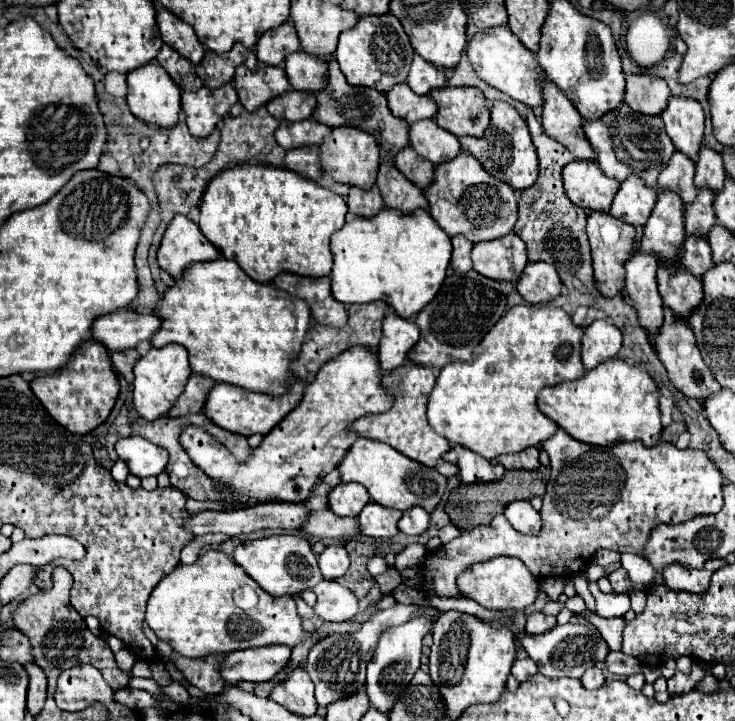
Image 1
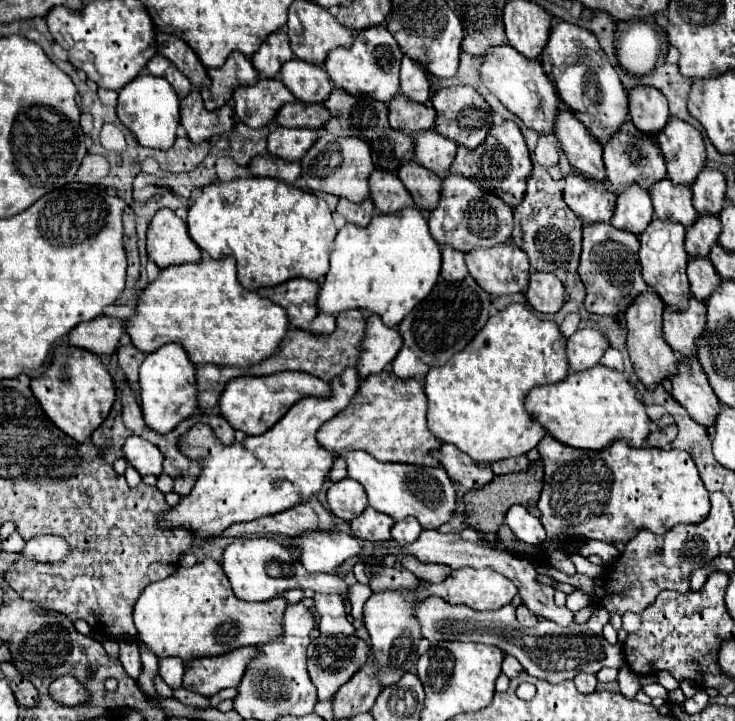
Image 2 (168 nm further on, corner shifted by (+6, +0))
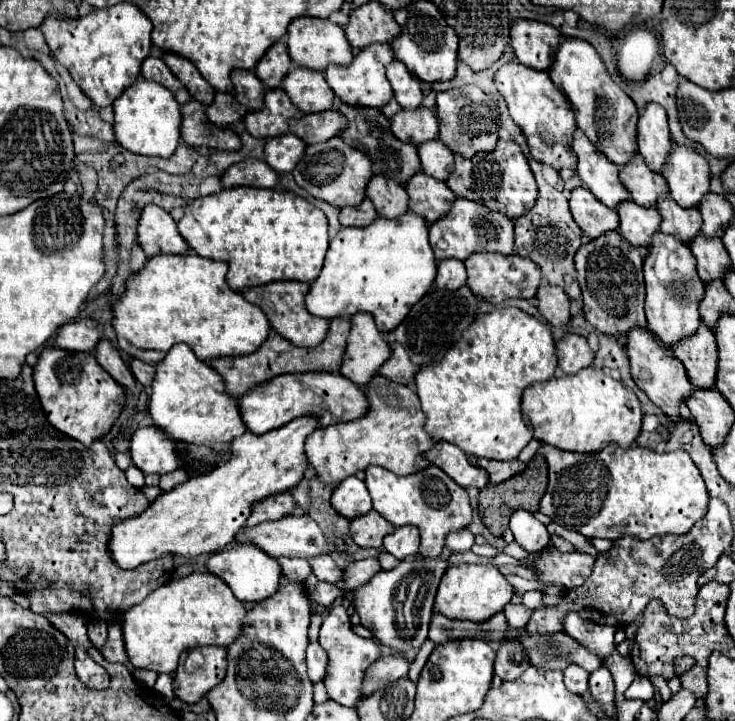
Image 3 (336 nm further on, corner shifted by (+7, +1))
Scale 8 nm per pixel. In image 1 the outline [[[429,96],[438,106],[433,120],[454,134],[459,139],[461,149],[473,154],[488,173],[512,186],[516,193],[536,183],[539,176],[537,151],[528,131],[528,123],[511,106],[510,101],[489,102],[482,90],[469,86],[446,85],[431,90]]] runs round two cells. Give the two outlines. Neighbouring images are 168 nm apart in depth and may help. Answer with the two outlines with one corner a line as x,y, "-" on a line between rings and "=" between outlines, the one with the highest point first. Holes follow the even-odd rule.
444,86
429,93
438,111
434,121
458,139
464,136
480,138
488,128
491,103
482,90
469,86
=
493,100
490,102
491,118
488,128
480,138
474,136
464,136
459,138
461,149
467,150
479,160
488,173
503,180
513,190
519,191
528,188
536,183
539,176
539,161
536,148
531,140
528,131
528,123
522,115
511,106
510,101

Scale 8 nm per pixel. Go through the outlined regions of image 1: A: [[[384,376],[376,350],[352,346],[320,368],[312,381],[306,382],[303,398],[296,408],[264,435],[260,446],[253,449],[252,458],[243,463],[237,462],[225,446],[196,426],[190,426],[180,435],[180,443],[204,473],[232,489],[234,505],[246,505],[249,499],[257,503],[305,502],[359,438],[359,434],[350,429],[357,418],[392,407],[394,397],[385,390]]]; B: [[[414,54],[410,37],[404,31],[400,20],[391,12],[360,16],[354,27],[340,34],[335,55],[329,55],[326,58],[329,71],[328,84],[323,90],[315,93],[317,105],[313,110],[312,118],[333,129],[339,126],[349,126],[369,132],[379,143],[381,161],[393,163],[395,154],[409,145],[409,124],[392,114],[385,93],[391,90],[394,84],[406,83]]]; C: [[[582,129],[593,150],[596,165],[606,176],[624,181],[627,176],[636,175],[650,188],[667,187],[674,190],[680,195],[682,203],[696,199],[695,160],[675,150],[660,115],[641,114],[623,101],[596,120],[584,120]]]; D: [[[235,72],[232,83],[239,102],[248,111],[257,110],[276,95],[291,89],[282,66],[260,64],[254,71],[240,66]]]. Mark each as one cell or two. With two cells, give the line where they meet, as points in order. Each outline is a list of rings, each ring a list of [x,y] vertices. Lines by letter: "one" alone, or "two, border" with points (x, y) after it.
A: one
B: two, border (334, 56), (341, 73), (351, 85), (374, 87), (384, 93)
C: two, border (675, 151), (659, 172), (657, 177), (658, 187)
D: one

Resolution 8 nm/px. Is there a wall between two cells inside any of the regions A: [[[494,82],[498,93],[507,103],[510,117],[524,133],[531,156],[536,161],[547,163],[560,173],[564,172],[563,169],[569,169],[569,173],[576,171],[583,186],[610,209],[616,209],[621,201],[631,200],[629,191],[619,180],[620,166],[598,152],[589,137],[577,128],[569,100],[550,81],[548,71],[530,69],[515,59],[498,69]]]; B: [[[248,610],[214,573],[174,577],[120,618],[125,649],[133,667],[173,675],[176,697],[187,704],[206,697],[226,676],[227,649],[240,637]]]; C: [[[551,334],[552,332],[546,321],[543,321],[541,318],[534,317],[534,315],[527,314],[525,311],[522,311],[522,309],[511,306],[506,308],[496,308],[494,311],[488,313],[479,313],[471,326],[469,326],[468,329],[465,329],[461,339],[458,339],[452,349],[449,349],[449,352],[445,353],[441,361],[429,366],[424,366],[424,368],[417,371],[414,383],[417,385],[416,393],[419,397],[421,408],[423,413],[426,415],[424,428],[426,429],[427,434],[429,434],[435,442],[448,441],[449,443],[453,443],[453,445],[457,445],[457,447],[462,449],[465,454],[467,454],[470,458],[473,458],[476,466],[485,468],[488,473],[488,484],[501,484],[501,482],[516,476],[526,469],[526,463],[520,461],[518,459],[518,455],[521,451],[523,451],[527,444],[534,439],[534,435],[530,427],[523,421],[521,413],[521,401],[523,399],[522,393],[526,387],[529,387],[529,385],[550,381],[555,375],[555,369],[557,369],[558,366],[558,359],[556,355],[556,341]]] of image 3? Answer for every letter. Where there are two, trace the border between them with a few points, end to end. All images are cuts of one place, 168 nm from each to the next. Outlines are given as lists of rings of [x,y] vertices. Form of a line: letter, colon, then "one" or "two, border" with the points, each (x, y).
A: two, border (576, 127), (570, 142), (570, 149), (576, 158), (575, 170)
B: two, border (227, 648), (219, 645), (201, 645), (186, 649), (178, 657), (177, 666), (173, 674)
C: two, border (517, 458), (498, 460), (476, 457), (474, 459)

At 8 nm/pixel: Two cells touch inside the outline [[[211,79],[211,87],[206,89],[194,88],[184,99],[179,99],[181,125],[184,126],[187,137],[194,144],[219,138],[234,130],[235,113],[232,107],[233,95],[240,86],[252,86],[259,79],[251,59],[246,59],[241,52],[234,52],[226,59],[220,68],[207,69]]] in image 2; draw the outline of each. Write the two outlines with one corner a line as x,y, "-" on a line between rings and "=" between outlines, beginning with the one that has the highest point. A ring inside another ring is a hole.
234,52
220,68
207,69
211,87
201,89
206,110
218,110
226,103
232,104
233,95
240,86
252,86
259,79
251,59
=
194,88
184,99
179,99
181,125
194,144
219,138
234,130
235,113
232,104
226,103
218,110
206,110
201,89

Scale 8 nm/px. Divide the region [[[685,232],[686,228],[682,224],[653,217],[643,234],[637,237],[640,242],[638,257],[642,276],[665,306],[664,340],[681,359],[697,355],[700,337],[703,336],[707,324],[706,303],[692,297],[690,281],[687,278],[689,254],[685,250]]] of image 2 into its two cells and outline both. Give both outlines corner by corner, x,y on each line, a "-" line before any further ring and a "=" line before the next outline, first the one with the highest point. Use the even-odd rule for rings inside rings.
653,217
643,234
637,237
640,242
638,257
646,284
660,297
665,307
674,311
686,311
692,297
687,278
689,254
685,250
685,232
682,224
=
691,297
686,311
674,311
665,307
663,313
664,340
681,359
697,355
697,347
706,324
706,303

